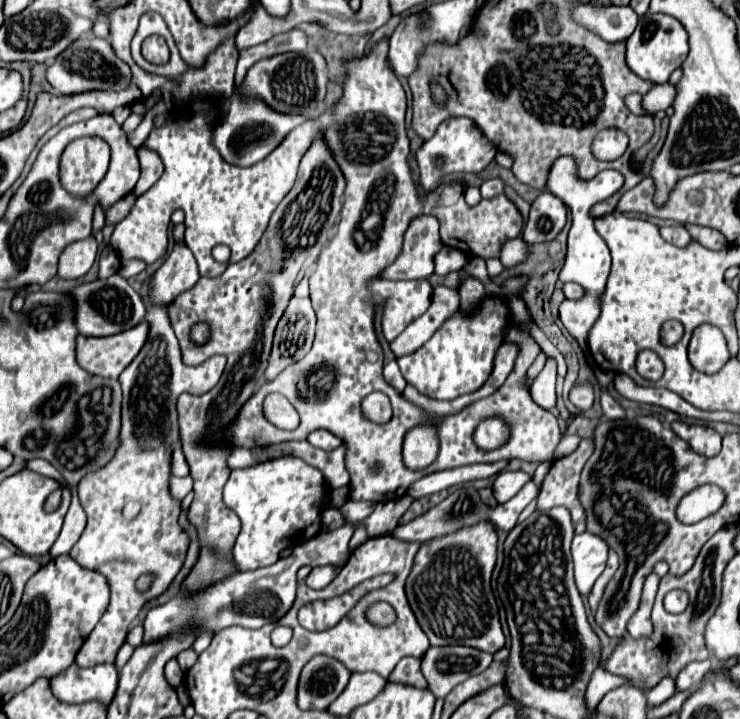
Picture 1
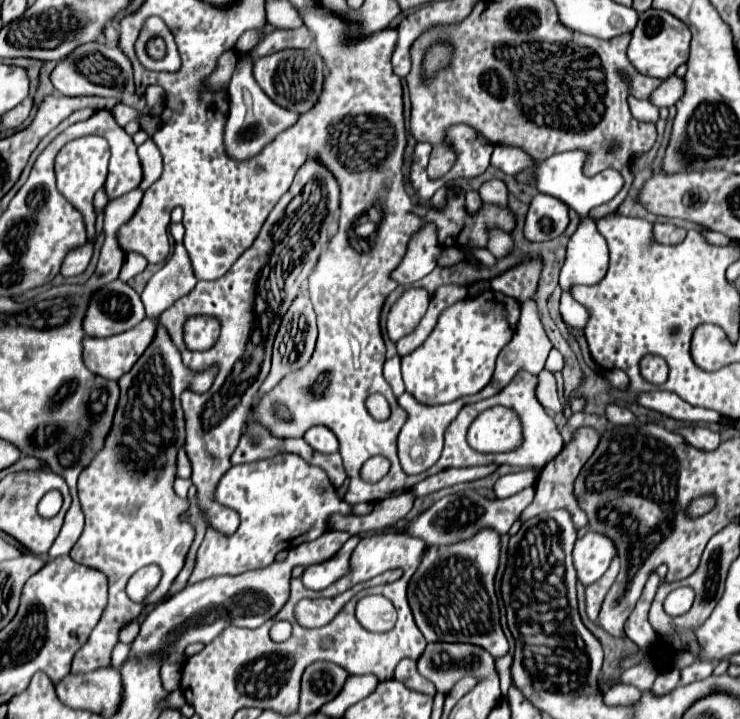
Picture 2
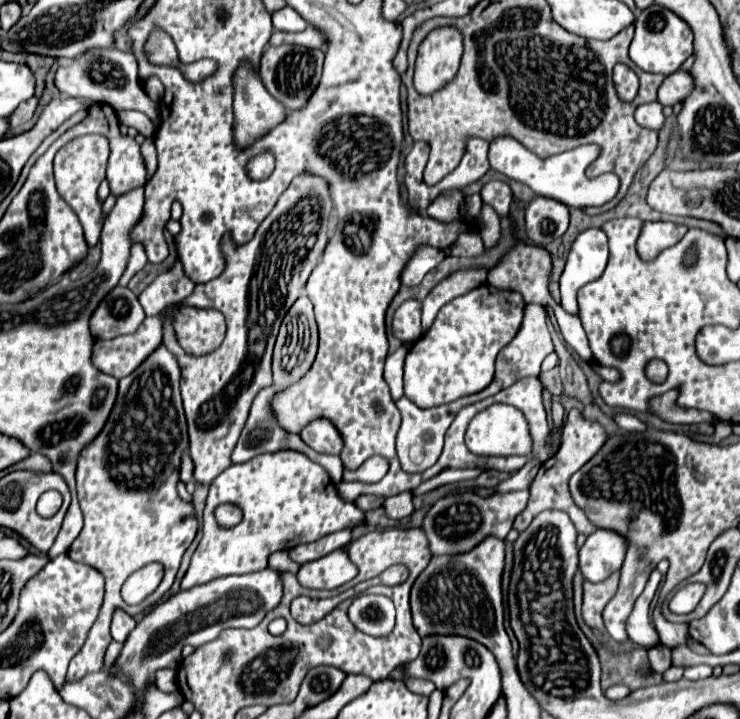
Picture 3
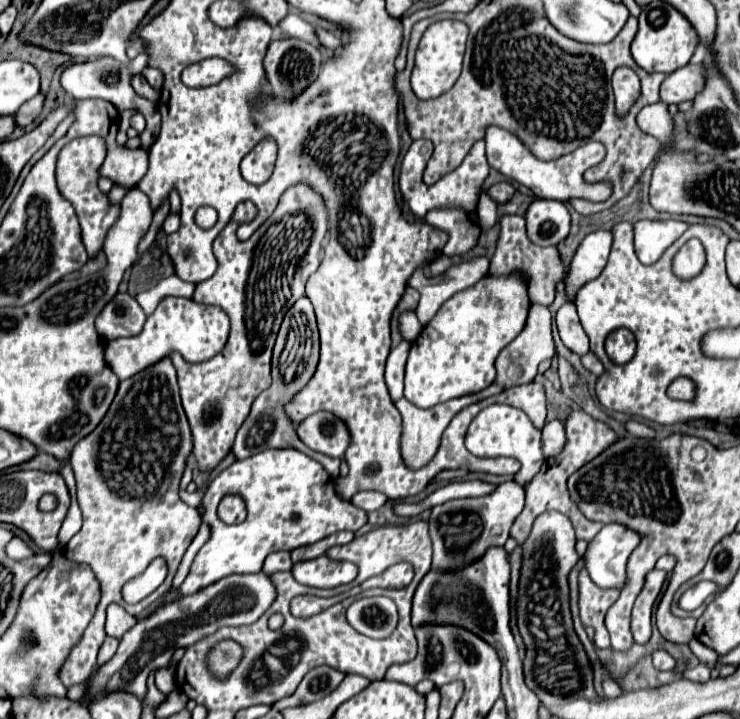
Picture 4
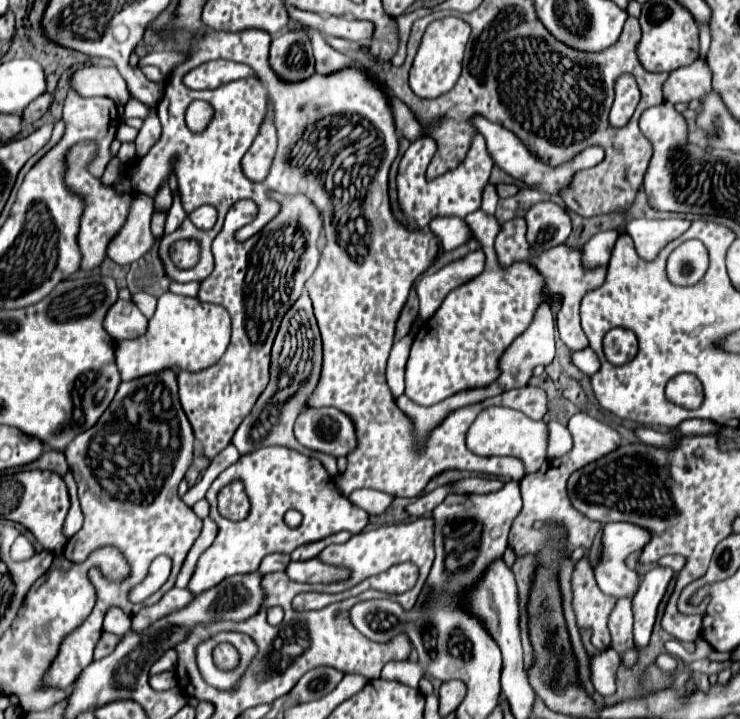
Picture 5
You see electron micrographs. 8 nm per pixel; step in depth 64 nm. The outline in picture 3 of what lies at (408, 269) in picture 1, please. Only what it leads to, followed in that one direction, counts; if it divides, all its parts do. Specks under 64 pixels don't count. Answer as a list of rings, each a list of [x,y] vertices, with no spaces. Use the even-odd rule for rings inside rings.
[[[420,244],[414,254],[410,256],[408,264],[404,266],[402,274],[400,274],[400,282],[404,286],[418,286],[422,282],[422,278],[434,270],[442,260],[446,258],[444,250],[438,250],[430,244]]]

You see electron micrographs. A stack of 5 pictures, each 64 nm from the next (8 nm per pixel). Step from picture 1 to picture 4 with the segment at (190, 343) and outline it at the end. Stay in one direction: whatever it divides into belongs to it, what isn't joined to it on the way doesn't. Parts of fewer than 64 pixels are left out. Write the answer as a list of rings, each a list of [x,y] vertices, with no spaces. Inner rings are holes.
[[[304,182],[290,186],[280,196],[272,216],[248,242],[240,242],[234,234],[233,223],[250,222],[254,214],[256,208],[252,202],[244,202],[236,208],[230,224],[214,242],[214,254],[218,258],[216,274],[196,284],[192,294],[194,302],[220,306],[228,314],[230,336],[224,350],[198,364],[188,364],[178,352],[172,352],[182,406],[192,430],[192,454],[200,472],[216,470],[228,456],[254,398],[272,384],[270,358],[280,322],[288,308],[304,296],[304,284],[320,264],[322,240],[328,232],[326,204],[322,196]],[[226,496],[218,506],[218,518],[224,524],[240,524],[244,520],[244,502],[240,496]]]

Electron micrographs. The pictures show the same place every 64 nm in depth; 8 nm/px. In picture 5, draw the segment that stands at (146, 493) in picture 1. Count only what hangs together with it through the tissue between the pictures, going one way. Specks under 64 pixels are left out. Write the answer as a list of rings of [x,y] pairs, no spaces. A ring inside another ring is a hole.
[[[172,368],[122,382],[100,420],[68,444],[64,454],[78,484],[84,526],[66,542],[64,556],[70,562],[84,562],[94,550],[114,546],[130,564],[130,574],[124,580],[112,582],[102,578],[98,568],[90,568],[90,580],[98,596],[96,606],[88,620],[64,640],[56,664],[46,672],[46,684],[62,690],[74,686],[82,670],[94,660],[94,646],[102,634],[102,618],[110,606],[120,606],[128,616],[134,616],[140,608],[156,604],[174,586],[180,566],[202,530],[202,520],[178,496],[178,484],[190,466],[192,452],[194,432],[180,406],[176,372]],[[160,554],[172,558],[168,582],[142,604],[132,604],[126,598],[128,590],[144,580],[150,562]]]

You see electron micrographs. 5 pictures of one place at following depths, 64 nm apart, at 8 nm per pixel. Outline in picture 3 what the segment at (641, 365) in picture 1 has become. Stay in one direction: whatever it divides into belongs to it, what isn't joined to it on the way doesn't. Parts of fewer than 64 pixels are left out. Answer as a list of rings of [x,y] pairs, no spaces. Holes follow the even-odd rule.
[[[650,360],[650,364],[646,366],[645,373],[650,381],[662,383],[668,376],[668,366],[662,360]]]

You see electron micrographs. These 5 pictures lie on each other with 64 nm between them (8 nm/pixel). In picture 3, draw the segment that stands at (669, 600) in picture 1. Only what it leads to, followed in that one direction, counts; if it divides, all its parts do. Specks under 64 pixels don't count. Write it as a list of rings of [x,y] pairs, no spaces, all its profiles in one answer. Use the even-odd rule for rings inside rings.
[[[700,583],[682,586],[672,596],[672,600],[668,602],[670,612],[674,612],[674,614],[688,614],[688,612],[692,612],[696,608],[700,596],[703,596],[703,588],[705,589],[705,585]]]

